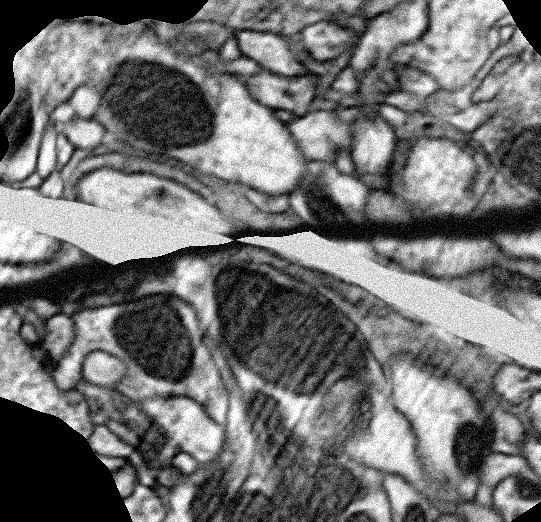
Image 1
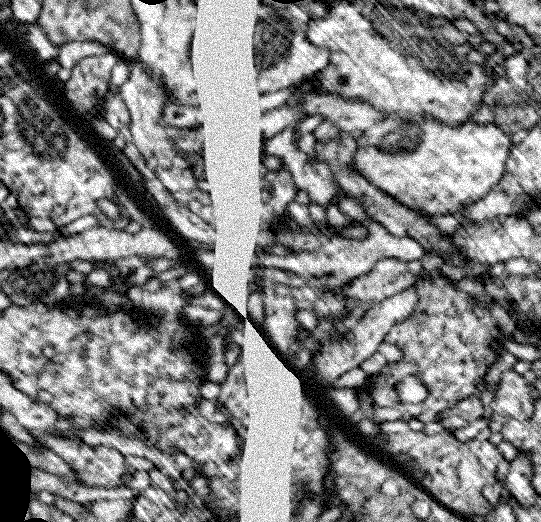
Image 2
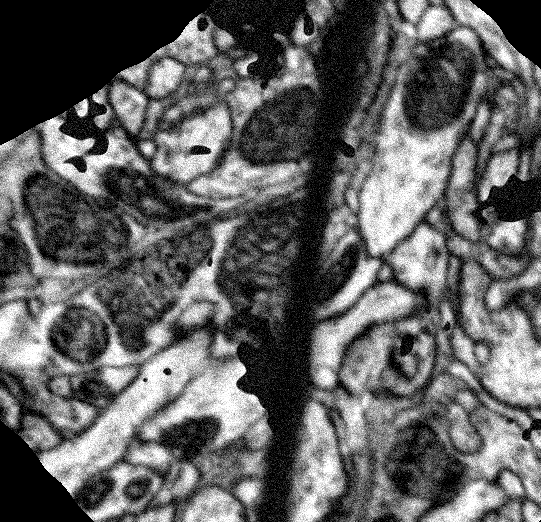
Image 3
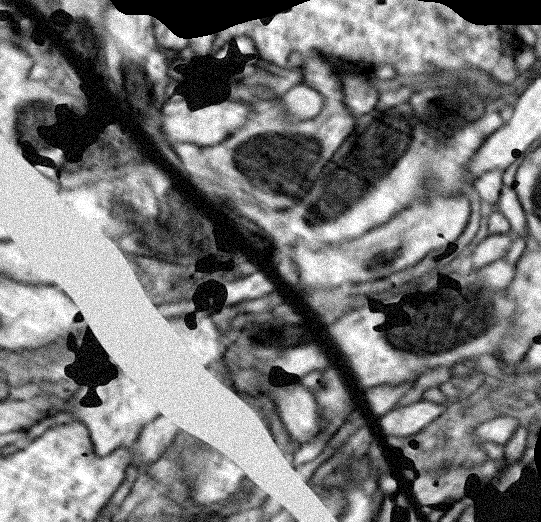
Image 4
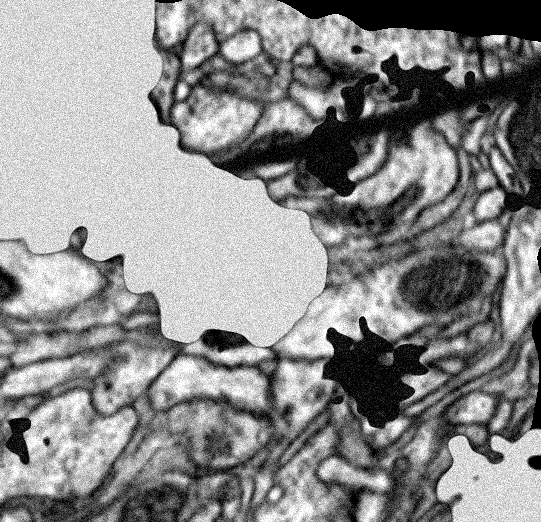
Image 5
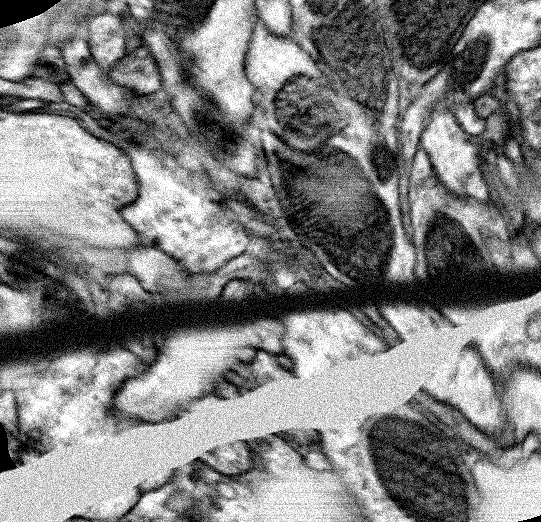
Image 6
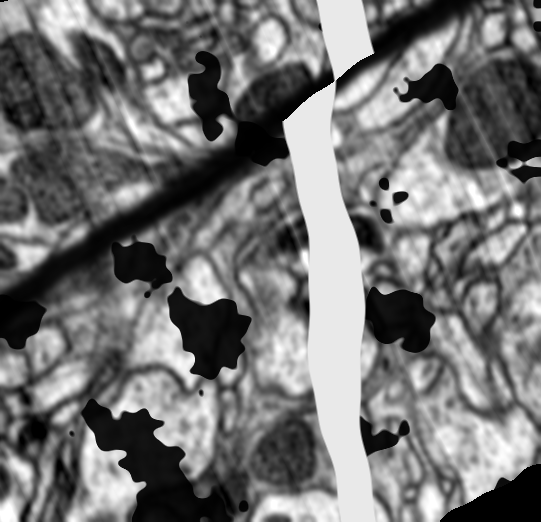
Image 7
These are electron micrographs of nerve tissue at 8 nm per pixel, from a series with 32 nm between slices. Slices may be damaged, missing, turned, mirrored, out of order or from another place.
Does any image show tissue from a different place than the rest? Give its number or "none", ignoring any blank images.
2

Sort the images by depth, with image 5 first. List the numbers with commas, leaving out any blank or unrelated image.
5, 3, 4, 1, 7, 6

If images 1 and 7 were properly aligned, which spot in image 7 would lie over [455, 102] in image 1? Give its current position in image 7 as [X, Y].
[396, 402]

